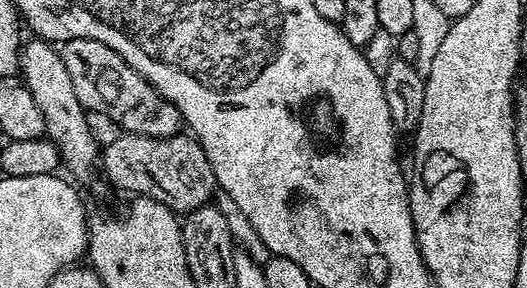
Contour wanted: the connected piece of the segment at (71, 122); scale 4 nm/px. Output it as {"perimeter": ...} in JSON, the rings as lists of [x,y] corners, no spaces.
{"perimeter":[[[41,38],[27,39],[22,46],[20,76],[32,98],[36,98],[40,114],[44,114],[46,136],[58,148],[61,163],[71,172],[69,175],[86,176],[93,168],[95,171],[100,160],[100,145],[89,130],[86,109],[78,103],[72,90],[72,78],[64,67],[61,51],[51,41]]]}

